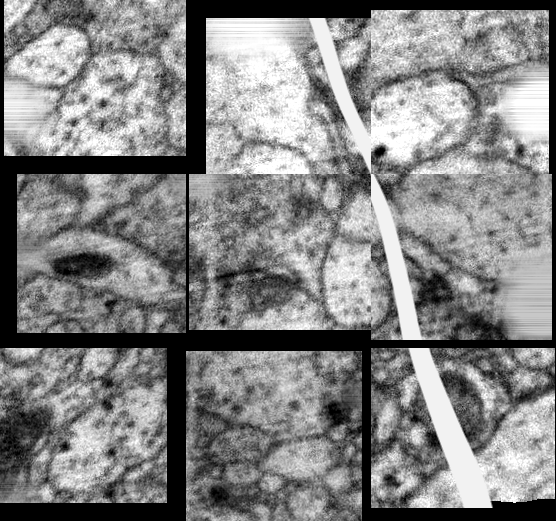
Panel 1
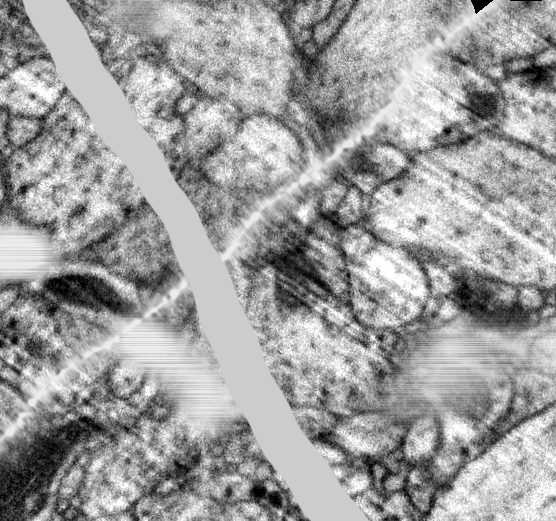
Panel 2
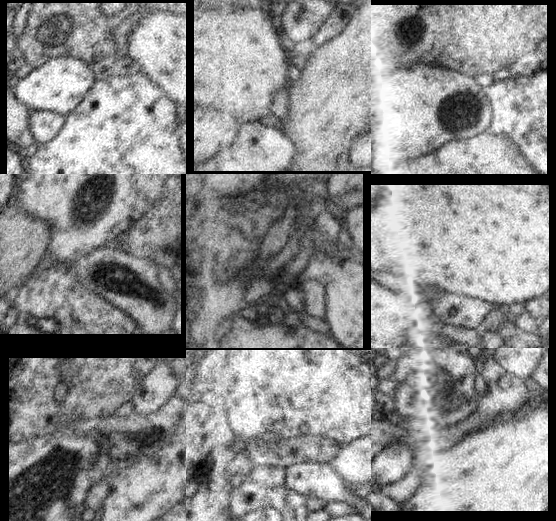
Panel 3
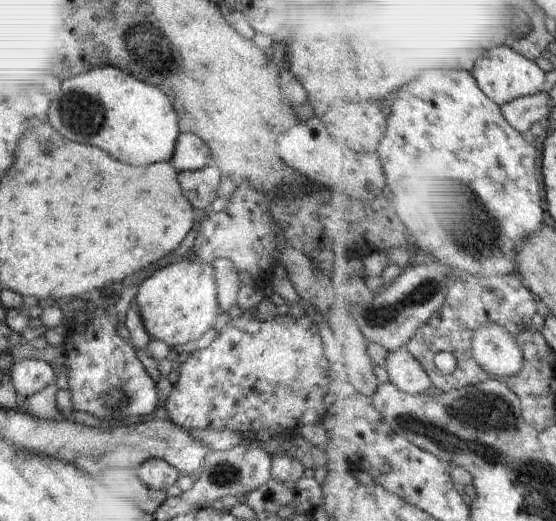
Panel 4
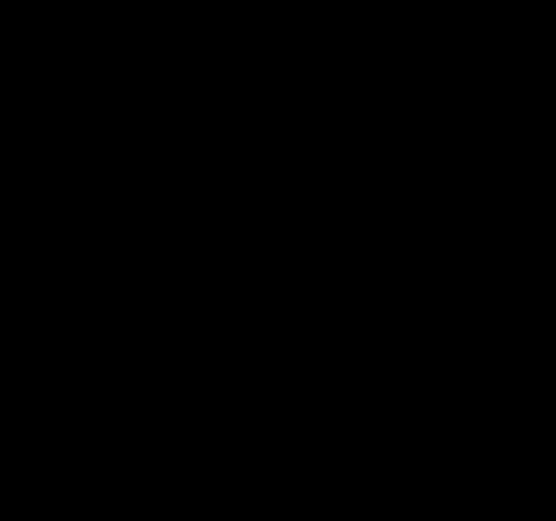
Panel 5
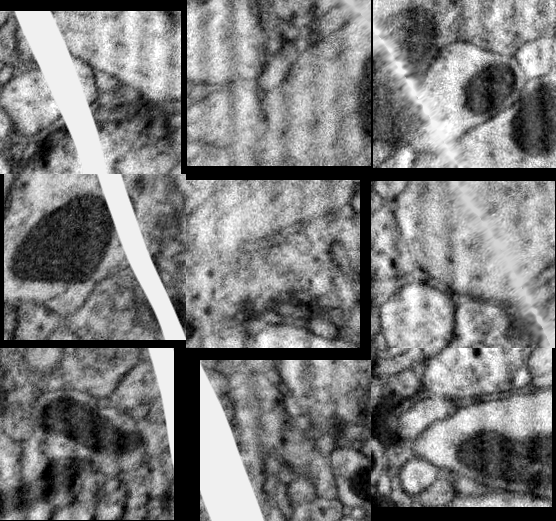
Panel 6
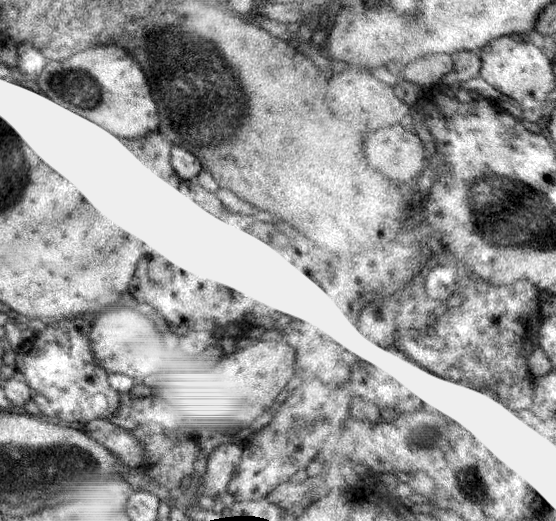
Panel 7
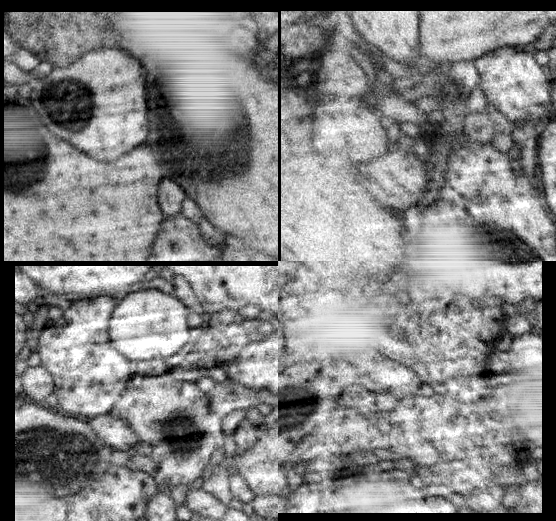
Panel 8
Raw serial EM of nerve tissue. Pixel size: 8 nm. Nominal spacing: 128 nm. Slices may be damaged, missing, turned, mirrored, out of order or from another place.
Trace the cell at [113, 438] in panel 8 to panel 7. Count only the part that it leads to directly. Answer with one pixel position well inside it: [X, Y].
[125, 450]

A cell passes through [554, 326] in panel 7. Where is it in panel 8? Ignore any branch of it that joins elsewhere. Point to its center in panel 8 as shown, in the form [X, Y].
[528, 354]

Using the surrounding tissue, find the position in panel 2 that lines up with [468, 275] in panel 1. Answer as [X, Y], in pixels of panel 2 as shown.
[485, 273]

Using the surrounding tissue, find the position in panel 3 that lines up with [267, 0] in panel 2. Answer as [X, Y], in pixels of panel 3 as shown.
[264, 10]

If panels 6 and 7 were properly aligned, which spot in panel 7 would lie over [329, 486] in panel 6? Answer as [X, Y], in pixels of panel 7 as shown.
[252, 484]

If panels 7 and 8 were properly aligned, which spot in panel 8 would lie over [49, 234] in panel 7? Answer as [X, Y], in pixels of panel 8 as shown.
[77, 210]

